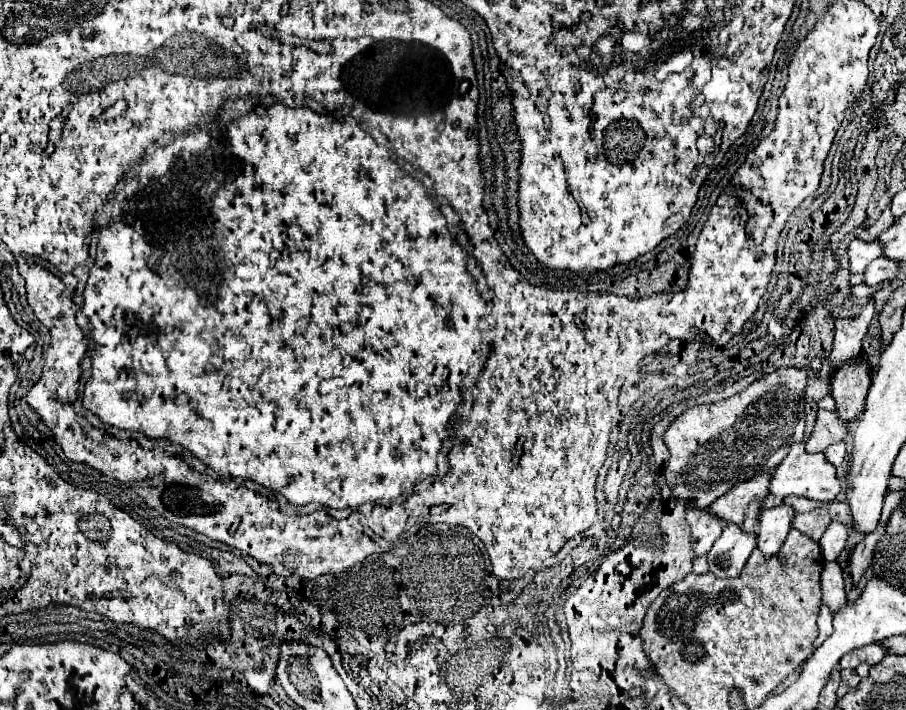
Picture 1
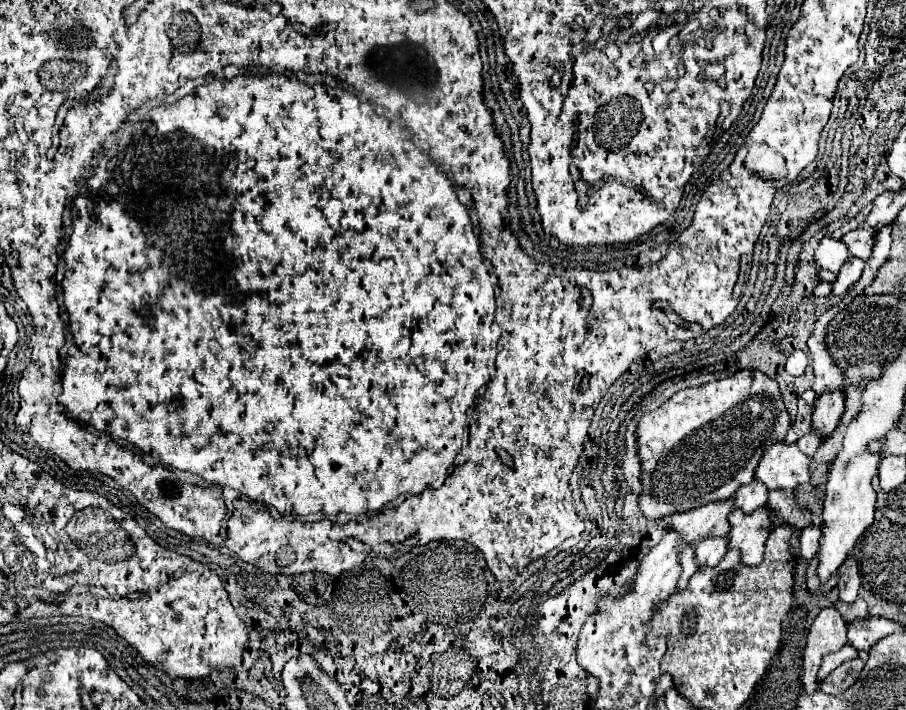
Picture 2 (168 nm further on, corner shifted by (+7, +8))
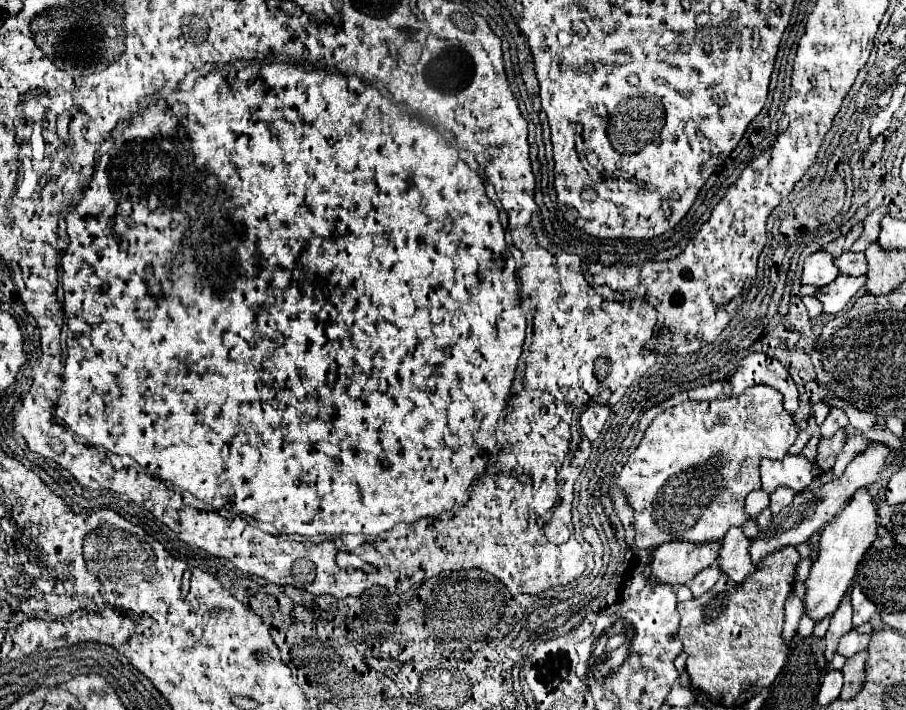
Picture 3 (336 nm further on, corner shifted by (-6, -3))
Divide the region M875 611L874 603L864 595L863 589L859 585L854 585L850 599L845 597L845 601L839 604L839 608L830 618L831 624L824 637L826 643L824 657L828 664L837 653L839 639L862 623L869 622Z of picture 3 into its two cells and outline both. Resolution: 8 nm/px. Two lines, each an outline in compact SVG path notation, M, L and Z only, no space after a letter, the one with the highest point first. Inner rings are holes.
M854 585L851 591L850 604L852 605L853 628L859 627L862 623L869 622L876 607L869 601L859 585Z
M845 597L845 601L839 604L839 608L833 613L830 621L831 624L824 637L826 643L824 657L828 664L831 663L831 659L837 653L839 639L854 629L852 623L852 605L850 604L849 597Z

